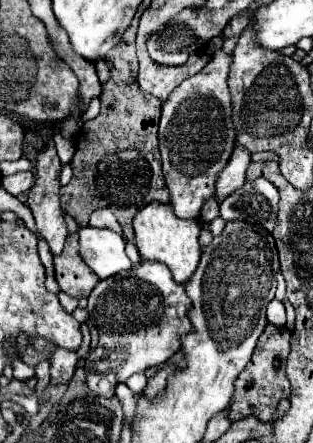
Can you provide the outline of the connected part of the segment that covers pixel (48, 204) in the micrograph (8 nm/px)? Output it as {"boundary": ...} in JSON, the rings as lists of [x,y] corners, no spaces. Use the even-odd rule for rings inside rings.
{"boundary":[[[49,144],[41,154],[39,154],[39,160],[37,160],[37,166],[35,166],[35,186],[29,190],[29,208],[33,212],[33,218],[37,222],[37,230],[39,234],[49,242],[49,248],[53,254],[59,254],[63,250],[63,244],[65,244],[65,238],[69,234],[67,230],[67,224],[65,224],[65,212],[63,212],[63,206],[61,206],[61,194],[59,194],[59,174],[61,174],[61,162],[59,162],[59,156],[55,152],[55,146]]]}

